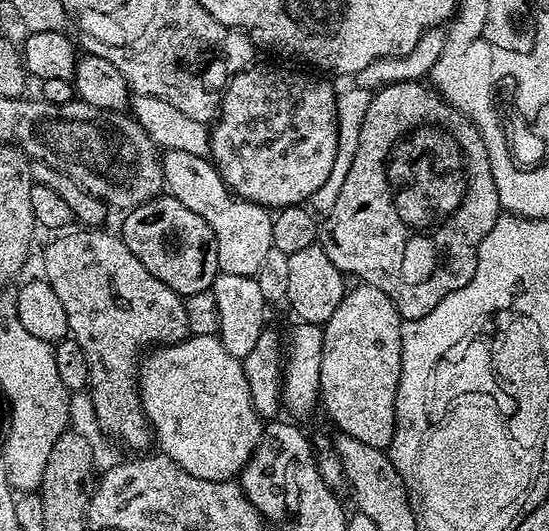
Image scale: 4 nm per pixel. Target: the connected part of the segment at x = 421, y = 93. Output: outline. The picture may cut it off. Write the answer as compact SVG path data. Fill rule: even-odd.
M395 81L379 88L360 129L354 163L342 191L338 191L334 207L327 210L328 218L322 221L318 244L341 273L356 275L363 284L382 291L404 321L422 319L450 291L458 291L470 282L478 247L502 215L488 155L471 117L458 112L427 84Z

